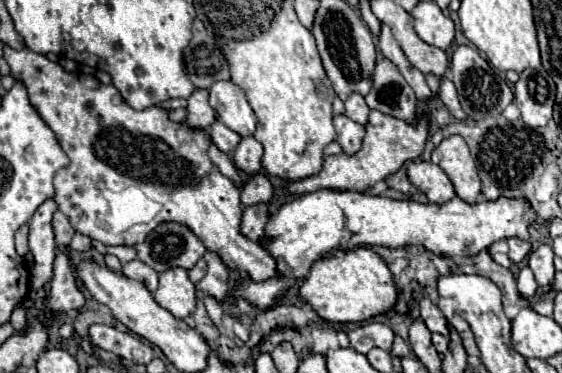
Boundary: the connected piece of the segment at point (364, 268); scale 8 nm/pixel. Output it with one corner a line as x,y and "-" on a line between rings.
354,248
316,260
310,276
300,288
300,296
314,306
320,318
328,322
364,322
386,314
398,302
398,288
388,264
370,248

